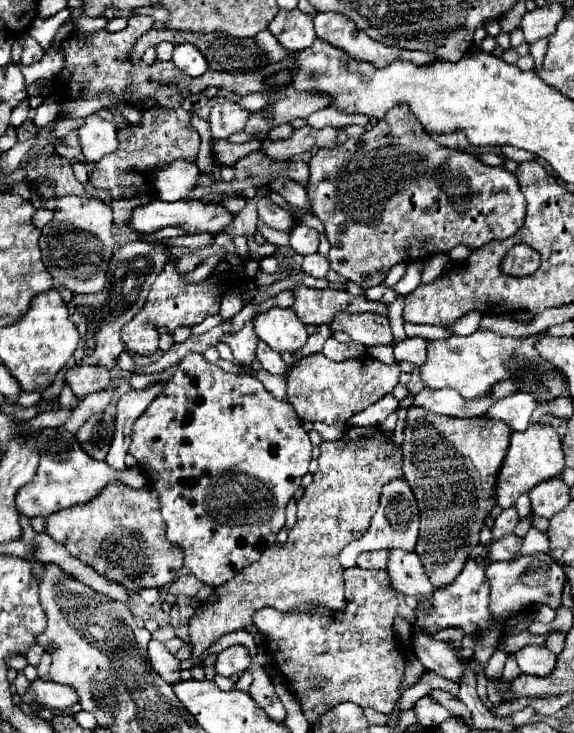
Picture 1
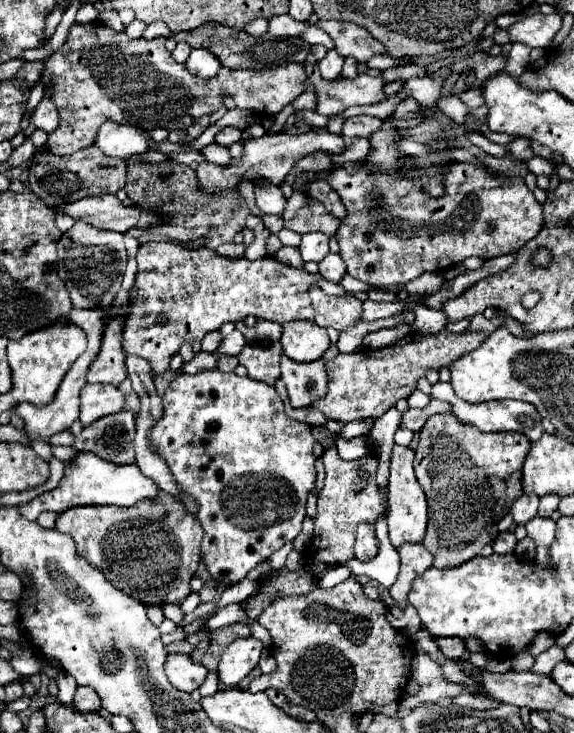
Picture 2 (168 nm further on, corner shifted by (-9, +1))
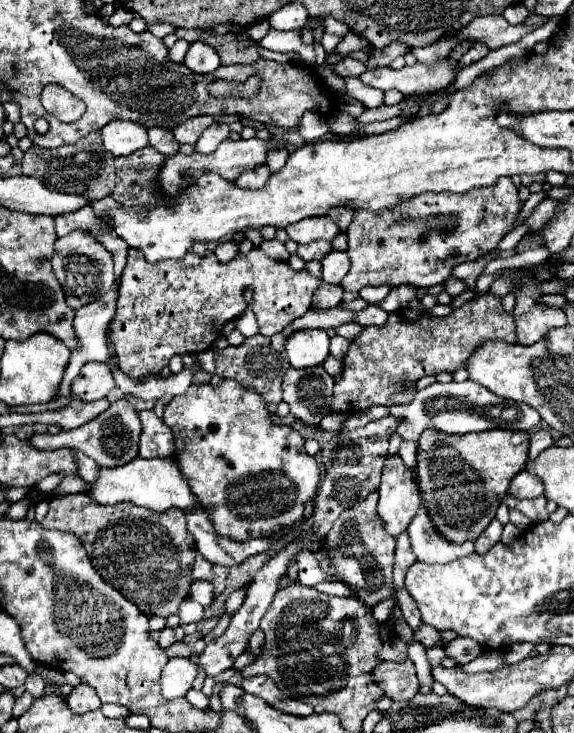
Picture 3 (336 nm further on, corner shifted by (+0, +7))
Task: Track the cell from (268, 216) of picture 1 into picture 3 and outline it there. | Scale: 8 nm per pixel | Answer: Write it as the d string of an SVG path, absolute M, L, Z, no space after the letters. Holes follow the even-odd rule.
M260 166L260 168L244 172L236 180L236 186L244 188L244 190L260 190L260 188L264 188L264 184L268 184L268 176L270 176L268 166Z

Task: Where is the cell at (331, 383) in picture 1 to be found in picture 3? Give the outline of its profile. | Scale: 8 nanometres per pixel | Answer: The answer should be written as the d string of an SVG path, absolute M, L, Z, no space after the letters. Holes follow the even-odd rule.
M492 294L474 298L444 318L422 316L416 322L404 322L398 312L392 312L384 326L368 326L352 340L342 374L334 378L332 412L358 412L374 404L408 404L416 394L414 384L418 378L462 368L472 350L486 340L518 342L514 330L512 314L506 314L500 298Z

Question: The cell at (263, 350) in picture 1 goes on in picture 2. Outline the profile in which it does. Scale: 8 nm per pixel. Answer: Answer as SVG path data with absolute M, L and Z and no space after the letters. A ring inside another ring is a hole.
M281 358L281 380L287 386L287 394L293 408L307 408L313 402L325 398L329 376L325 372L325 362L297 364L289 358Z

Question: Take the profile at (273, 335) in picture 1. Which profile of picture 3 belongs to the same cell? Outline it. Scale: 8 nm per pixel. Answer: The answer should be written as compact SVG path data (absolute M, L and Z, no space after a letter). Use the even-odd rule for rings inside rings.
M302 330L288 336L284 348L292 368L310 368L324 362L330 354L330 338L326 330Z

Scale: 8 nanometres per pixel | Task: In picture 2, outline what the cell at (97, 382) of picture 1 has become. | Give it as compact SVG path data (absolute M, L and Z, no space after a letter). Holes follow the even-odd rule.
M87 384L81 390L81 424L89 426L95 420L121 412L123 410L123 394L115 386L105 384Z

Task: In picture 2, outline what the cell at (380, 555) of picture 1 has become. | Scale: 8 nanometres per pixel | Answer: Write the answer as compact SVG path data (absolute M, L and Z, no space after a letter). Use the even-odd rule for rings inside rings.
M361 522L355 530L355 558L361 562L367 562L377 556L379 552L379 540L375 536L375 526Z

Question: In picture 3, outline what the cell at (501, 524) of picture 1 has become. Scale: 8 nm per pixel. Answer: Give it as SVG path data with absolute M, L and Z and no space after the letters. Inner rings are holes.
M520 472L512 478L510 488L508 488L508 496L518 498L518 500L526 500L526 498L536 498L542 496L542 482L526 472Z

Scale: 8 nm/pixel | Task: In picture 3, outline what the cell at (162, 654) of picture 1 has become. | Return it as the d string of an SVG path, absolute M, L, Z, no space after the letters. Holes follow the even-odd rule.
M170 658L162 672L162 694L172 700L186 696L186 692L192 688L192 680L196 678L196 664L190 658Z

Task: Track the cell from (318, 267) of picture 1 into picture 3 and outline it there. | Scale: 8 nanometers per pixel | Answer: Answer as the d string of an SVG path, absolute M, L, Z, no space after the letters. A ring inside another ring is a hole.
M328 252L328 256L324 256L322 262L322 280L328 284L340 284L340 280L346 276L350 268L350 260L346 256L346 252Z

